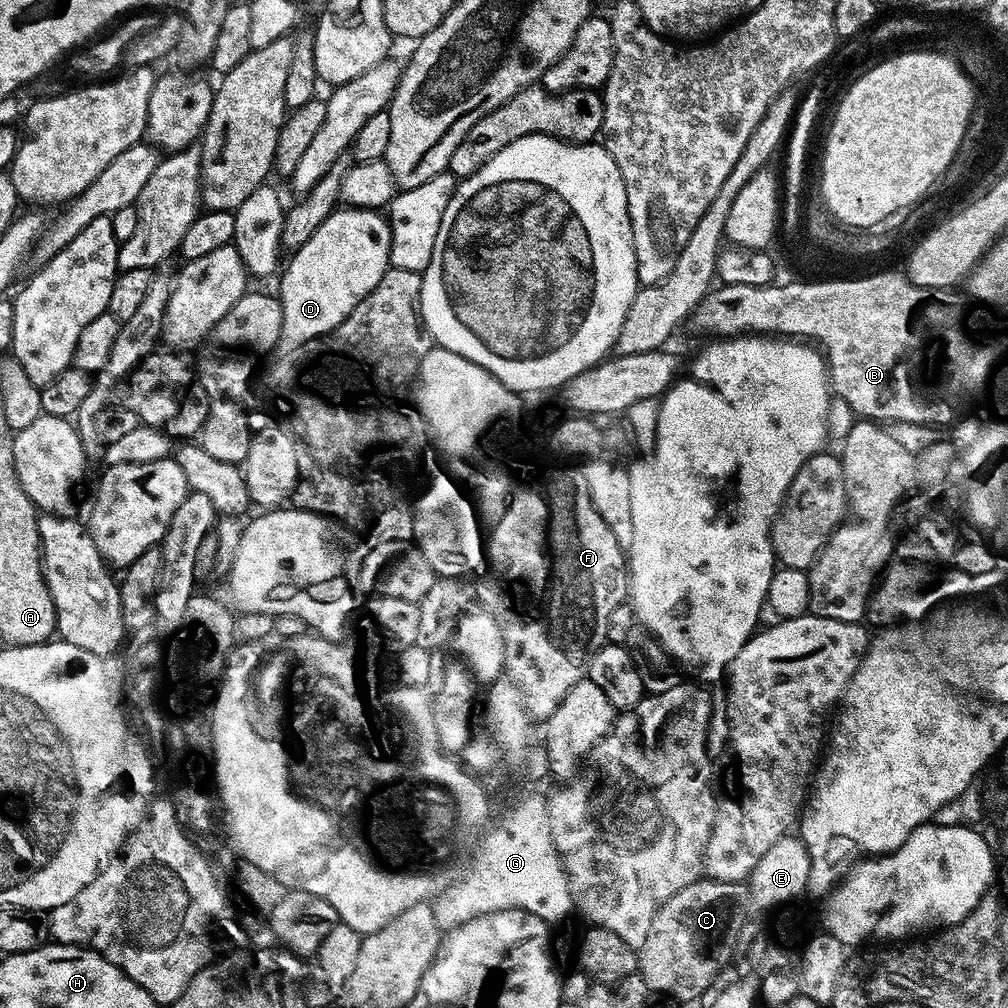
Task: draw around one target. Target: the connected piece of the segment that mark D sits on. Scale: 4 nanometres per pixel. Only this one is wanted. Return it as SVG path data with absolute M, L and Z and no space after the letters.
M347 206L332 211L318 226L318 230L310 234L308 241L291 253L292 261L280 280L278 299L282 320L279 351L288 352L303 344L311 345L335 330L349 316L350 310L354 310L354 306L358 306L358 302L362 302L362 298L366 298L366 294L370 294L370 290L378 286L378 282L388 271L388 246L391 240L392 231L388 221L379 211Z

